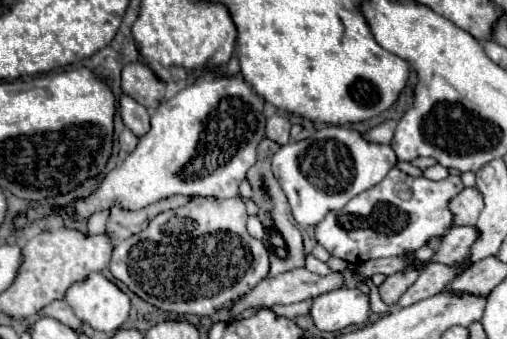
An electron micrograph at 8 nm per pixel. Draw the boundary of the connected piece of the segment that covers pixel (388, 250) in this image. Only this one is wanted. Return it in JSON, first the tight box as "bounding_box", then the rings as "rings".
{"bounding_box":[318,167,464,265],"rings":[[[392,167],[378,185],[356,195],[342,209],[330,211],[326,219],[318,223],[318,243],[330,255],[352,265],[416,251],[450,229],[452,213],[448,211],[448,199],[458,195],[462,189],[464,185],[458,175],[448,175],[442,181],[430,181],[424,177],[410,177]]]}

